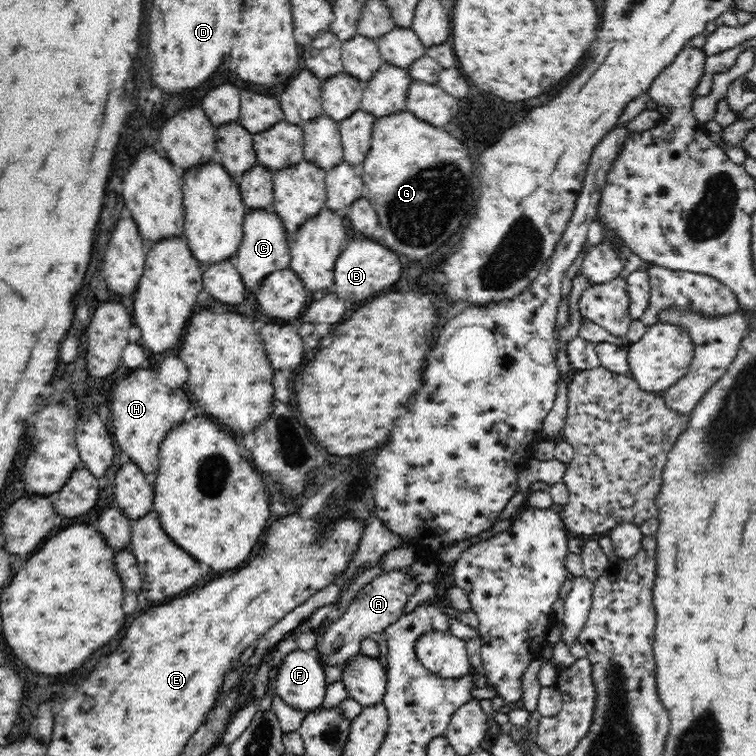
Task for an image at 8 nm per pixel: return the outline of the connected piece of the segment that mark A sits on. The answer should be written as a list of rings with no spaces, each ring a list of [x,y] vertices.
[[[405,570],[386,572],[372,579],[353,599],[340,618],[327,623],[320,631],[318,647],[313,652],[324,667],[341,667],[356,655],[361,655],[361,642],[377,632],[383,632],[401,615],[404,604],[418,588],[412,584]]]

